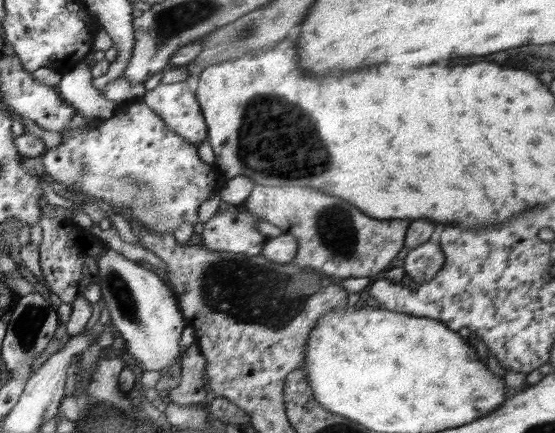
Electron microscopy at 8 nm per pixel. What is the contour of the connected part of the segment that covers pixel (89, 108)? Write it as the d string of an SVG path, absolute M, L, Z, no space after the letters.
M85 61L61 75L61 81L55 86L65 102L69 102L78 114L85 116L92 124L114 116L117 101L104 98L93 87L91 67Z

